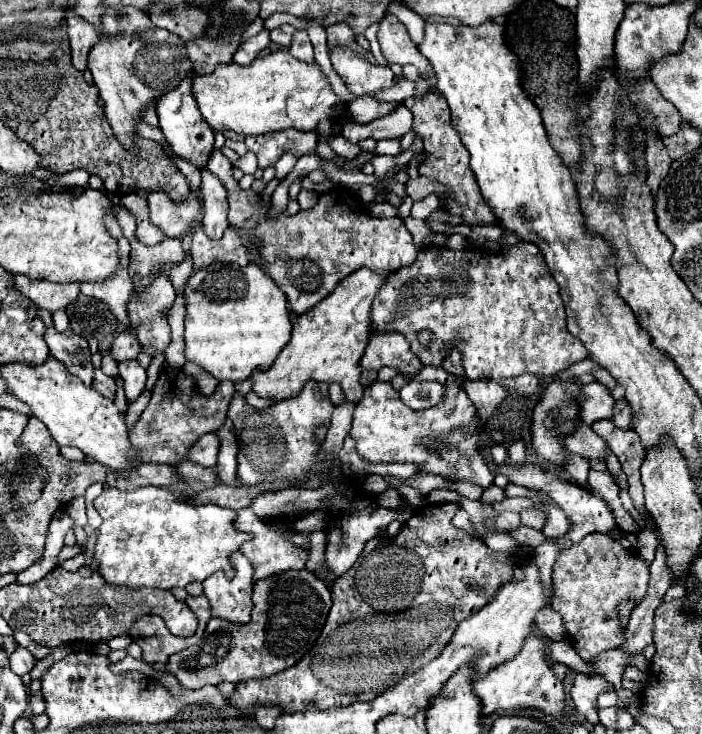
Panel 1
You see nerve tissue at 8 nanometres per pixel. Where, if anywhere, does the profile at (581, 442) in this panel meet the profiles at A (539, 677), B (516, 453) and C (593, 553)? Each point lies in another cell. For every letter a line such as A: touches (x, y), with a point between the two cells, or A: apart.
A: apart
B: apart
C: apart

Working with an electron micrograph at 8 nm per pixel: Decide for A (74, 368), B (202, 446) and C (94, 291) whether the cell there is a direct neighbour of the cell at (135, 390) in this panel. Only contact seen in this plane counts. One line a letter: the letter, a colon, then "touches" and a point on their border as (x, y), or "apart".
A: apart
B: apart
C: apart

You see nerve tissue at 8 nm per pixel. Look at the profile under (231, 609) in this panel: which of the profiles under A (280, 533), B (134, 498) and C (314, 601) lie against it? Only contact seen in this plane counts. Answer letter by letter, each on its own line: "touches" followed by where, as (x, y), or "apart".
A: touches (250, 563)
B: touches (229, 556)
C: touches (250, 611)

